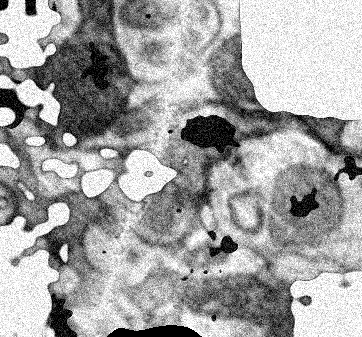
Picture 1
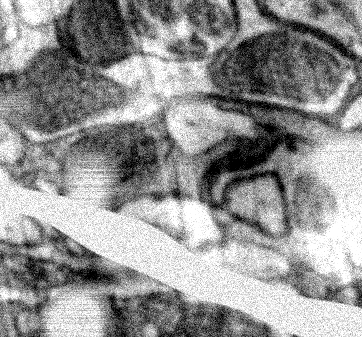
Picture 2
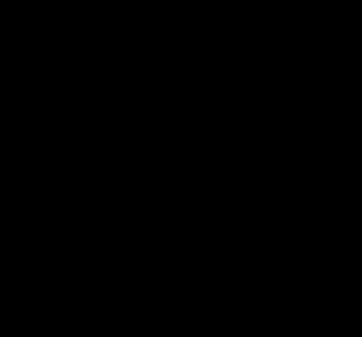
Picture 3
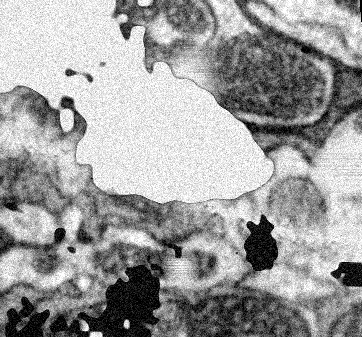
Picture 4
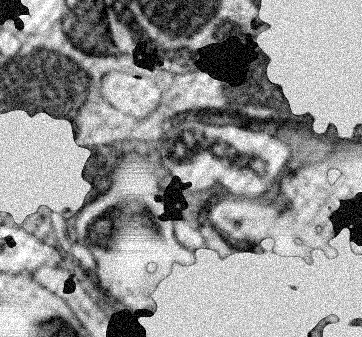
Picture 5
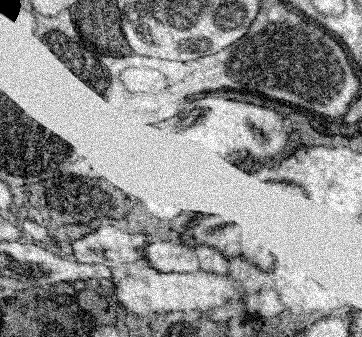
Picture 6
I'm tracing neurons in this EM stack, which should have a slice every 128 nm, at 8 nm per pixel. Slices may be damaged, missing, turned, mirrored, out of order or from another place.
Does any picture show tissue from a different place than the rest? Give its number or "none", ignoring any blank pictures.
none

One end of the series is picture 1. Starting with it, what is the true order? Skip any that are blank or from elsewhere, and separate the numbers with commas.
1, 4, 2, 6, 5

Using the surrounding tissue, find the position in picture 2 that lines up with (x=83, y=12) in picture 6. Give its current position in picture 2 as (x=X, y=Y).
(x=75, y=14)

